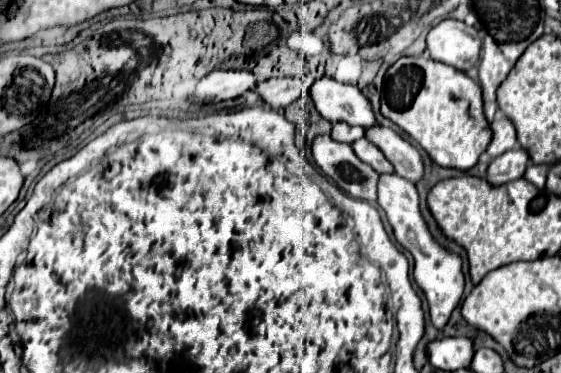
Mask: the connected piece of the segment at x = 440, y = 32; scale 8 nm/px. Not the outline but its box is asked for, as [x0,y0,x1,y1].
[426,19,482,71]

